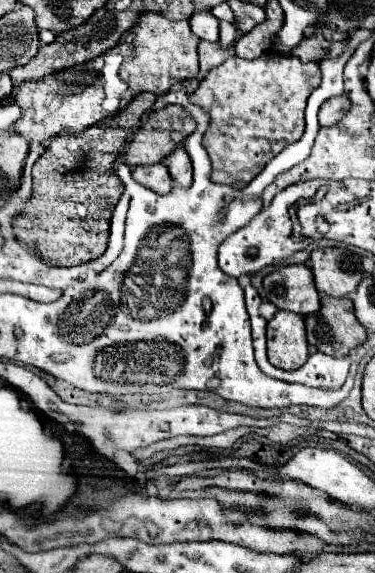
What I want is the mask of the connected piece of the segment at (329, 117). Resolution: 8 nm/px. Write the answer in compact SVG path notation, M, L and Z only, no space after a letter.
M346 94L326 100L326 102L320 106L320 112L318 112L320 126L336 126L336 124L344 118L344 114L346 114L348 110L350 110L350 100L348 100Z

